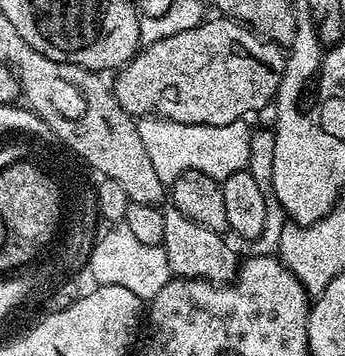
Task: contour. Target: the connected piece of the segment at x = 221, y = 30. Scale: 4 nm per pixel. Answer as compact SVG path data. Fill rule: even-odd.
M203 19L198 27L184 30L184 34L172 34L172 38L160 38L160 42L145 45L133 60L122 65L115 75L119 76L112 80L112 87L115 98L129 116L161 118L185 124L228 126L237 120L250 118L253 112L269 104L271 107L286 69L287 53L237 20L217 19Z

